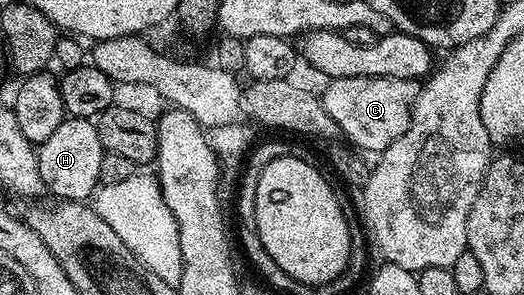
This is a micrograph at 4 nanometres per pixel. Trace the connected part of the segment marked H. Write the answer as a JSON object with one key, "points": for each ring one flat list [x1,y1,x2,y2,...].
{"points":[[65,117,62,125,46,137,46,141,38,147,38,169,42,173,42,181,49,192,56,194,60,201,88,201,93,198,94,192,101,186,99,169,105,153,102,141,98,141,98,129,91,119,74,119]]}

